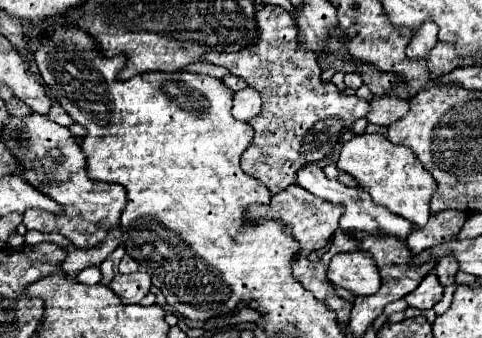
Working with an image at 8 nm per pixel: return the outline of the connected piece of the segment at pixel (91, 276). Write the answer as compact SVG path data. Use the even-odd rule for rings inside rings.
M86 268L76 276L76 280L80 280L82 284L98 284L100 282L100 270L98 268Z

